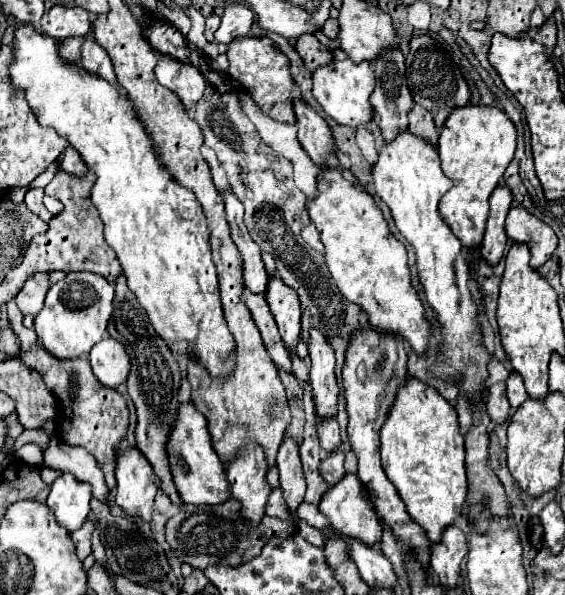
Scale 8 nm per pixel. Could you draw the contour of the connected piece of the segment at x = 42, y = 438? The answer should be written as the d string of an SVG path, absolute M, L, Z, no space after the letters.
M34 429L34 431L24 431L24 433L16 439L16 447L14 447L14 451L16 451L20 445L28 443L28 441L38 443L38 445L40 445L40 449L44 449L44 443L46 443L46 441L50 441L50 437L48 437L44 431L40 431L40 429Z

